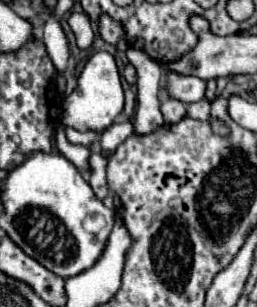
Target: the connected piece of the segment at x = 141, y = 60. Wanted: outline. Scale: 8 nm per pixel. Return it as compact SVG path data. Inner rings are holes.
M129 48L127 58L137 70L137 88L139 88L133 128L137 136L145 136L163 126L163 114L159 110L159 86L163 68L159 62L153 62L149 54L137 48Z

